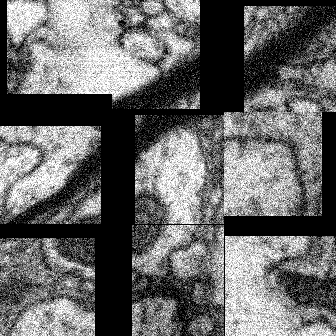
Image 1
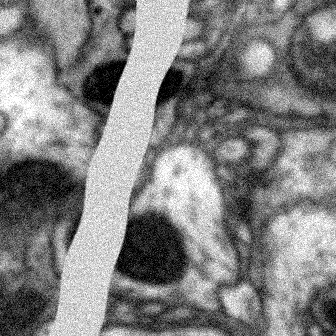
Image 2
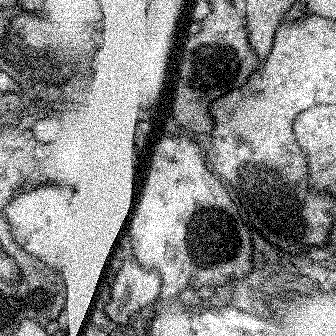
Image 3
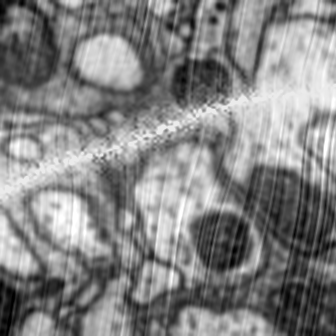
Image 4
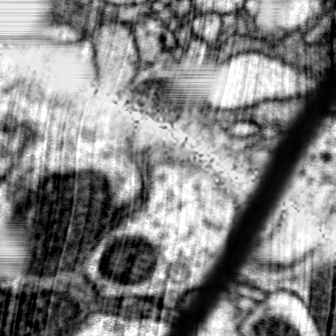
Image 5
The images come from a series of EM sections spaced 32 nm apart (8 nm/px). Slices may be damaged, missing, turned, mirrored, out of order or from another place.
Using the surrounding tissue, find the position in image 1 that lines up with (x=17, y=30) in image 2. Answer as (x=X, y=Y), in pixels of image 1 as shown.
(x=46, y=25)

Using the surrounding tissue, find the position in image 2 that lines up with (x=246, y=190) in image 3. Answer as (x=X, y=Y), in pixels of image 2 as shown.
(x=58, y=187)

